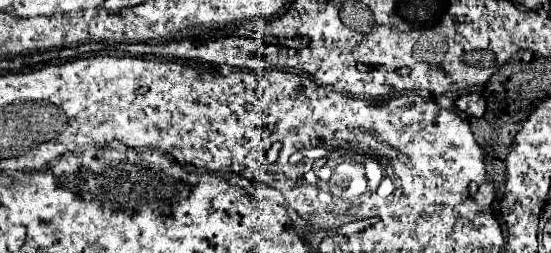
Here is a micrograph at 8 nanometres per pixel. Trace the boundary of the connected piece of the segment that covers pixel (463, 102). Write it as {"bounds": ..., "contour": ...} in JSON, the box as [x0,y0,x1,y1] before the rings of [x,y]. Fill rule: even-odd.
{"bounds":[455,92,485,118],"contour":[[[477,92],[459,96],[457,102],[455,102],[455,106],[457,106],[461,112],[465,112],[467,116],[477,116],[477,118],[479,118],[479,116],[483,116],[483,112],[485,112],[485,100],[483,100]]]}

